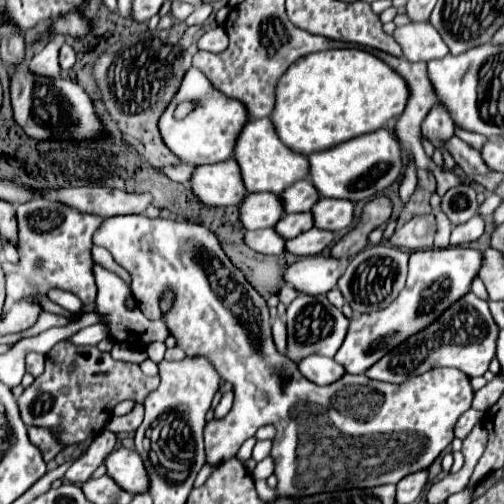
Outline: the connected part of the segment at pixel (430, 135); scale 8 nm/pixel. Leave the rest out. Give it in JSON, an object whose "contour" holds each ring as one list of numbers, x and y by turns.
{"contour":[[433,105,425,121,421,123,421,133,435,145,441,145,449,137,453,137,453,119,449,117,449,111,445,111,445,105]]}

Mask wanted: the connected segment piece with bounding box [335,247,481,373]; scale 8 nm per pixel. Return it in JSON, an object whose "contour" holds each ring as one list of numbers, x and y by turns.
{"contour":[[447,247,447,249,421,249,409,255,409,277,399,297,383,311,365,313,351,319,349,333,335,355,335,361,345,367,347,373,365,373,385,353,403,343,409,335,425,329,433,323,451,303,461,299,469,291,469,283,479,273,481,251]]}

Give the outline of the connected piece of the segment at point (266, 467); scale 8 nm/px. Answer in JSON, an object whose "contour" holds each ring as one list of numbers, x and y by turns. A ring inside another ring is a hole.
{"contour":[[265,457,263,461,257,463,257,467,253,469,253,477,255,479,267,479,271,473,273,473,273,459,271,457]]}

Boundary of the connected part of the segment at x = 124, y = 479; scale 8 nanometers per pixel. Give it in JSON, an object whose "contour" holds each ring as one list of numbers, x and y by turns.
{"contour":[[119,447,105,459,105,465,107,475,113,477,125,491,137,495,149,489,149,475,145,475,145,465,137,451]]}

